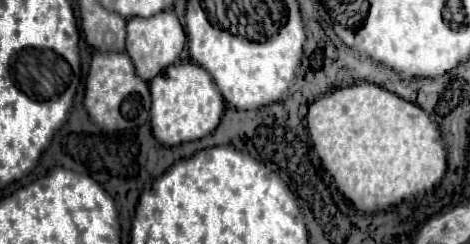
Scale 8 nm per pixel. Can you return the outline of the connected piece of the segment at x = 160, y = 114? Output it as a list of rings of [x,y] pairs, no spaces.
[[[180,62],[168,66],[162,74],[150,80],[150,94],[152,134],[164,146],[176,146],[212,134],[224,112],[224,98],[220,90],[216,88],[210,74],[194,62]]]

